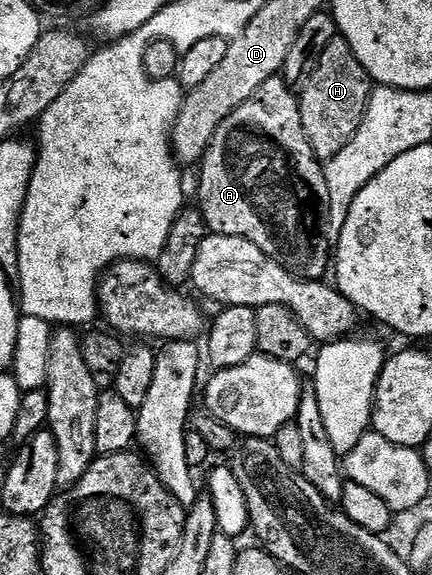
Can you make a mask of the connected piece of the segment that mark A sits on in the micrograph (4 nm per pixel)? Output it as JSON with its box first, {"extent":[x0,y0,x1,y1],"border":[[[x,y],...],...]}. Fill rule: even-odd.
{"extent":[197,76,333,280],"border":[[[276,76],[265,80],[265,84],[261,84],[261,88],[257,88],[241,108],[237,108],[237,112],[228,116],[221,128],[217,128],[211,147],[198,167],[197,206],[203,211],[210,233],[249,240],[290,274],[323,280],[333,266],[329,184],[325,184],[323,167],[324,163],[320,162],[305,136],[296,91],[282,76]]]}

